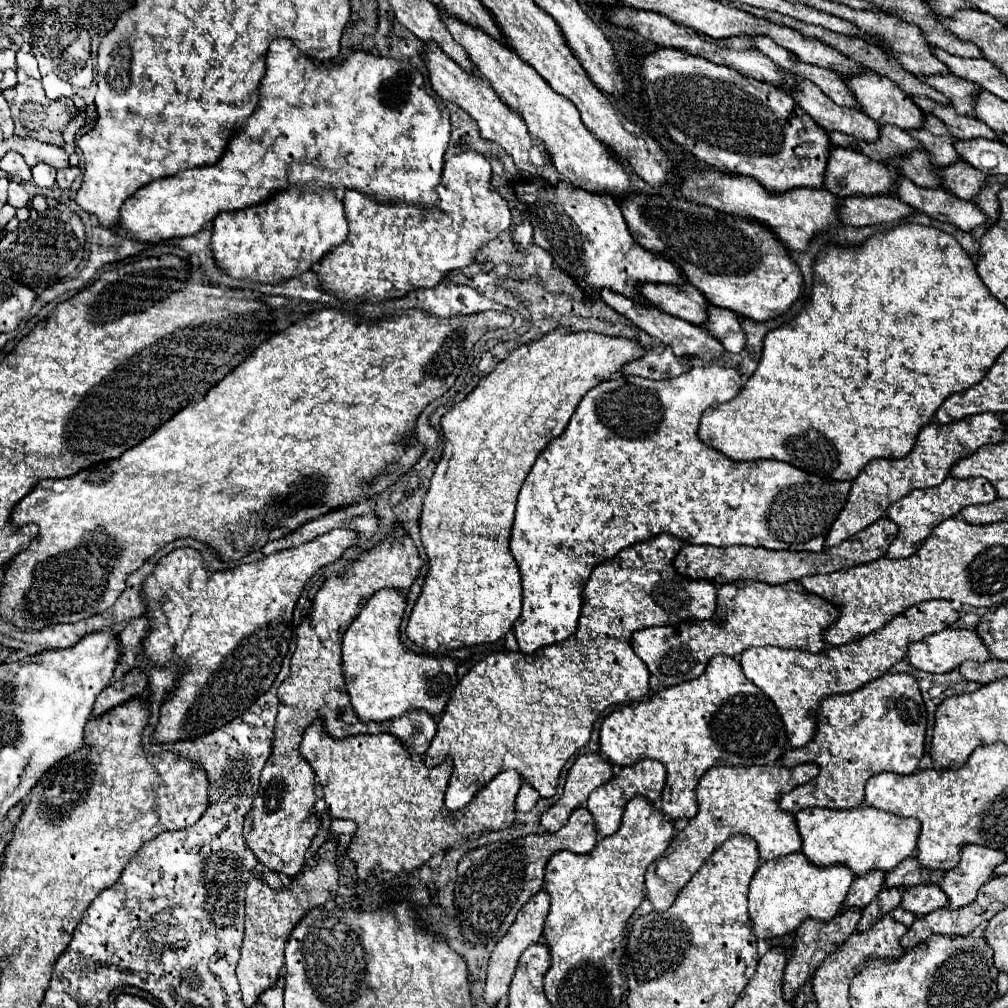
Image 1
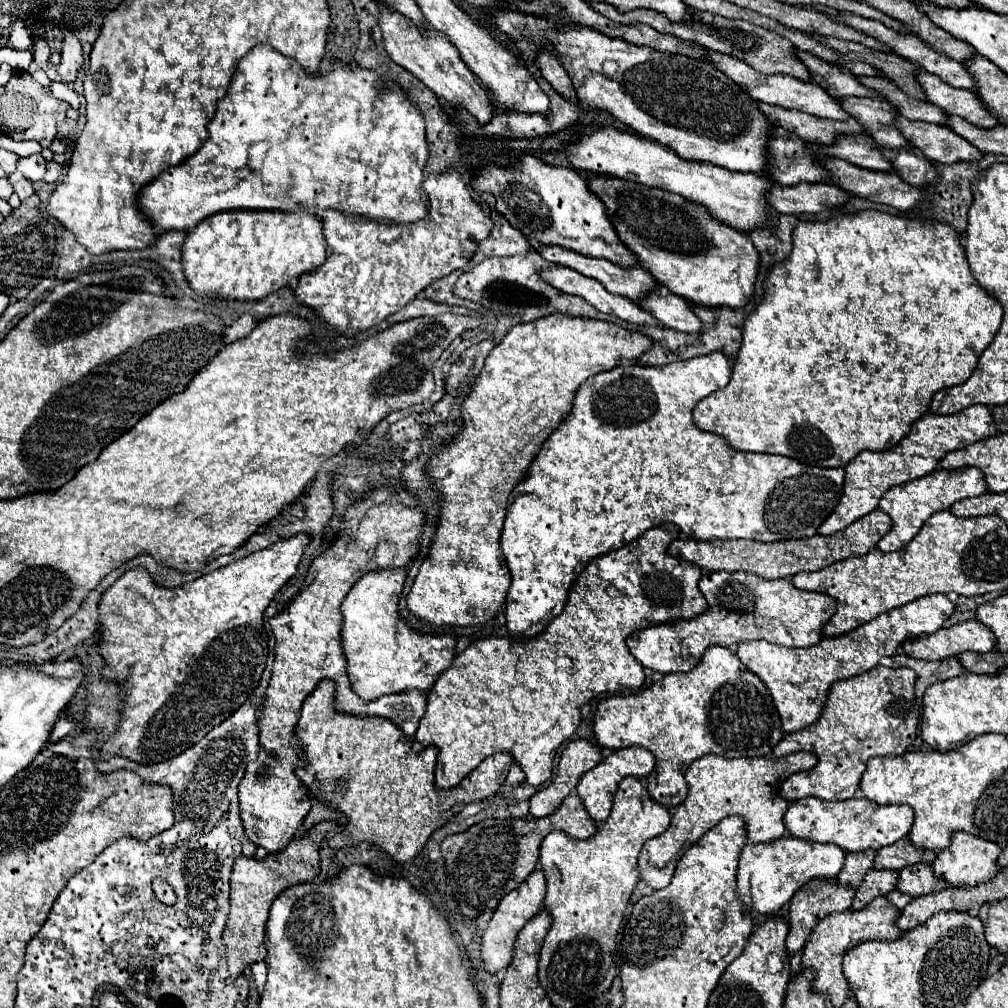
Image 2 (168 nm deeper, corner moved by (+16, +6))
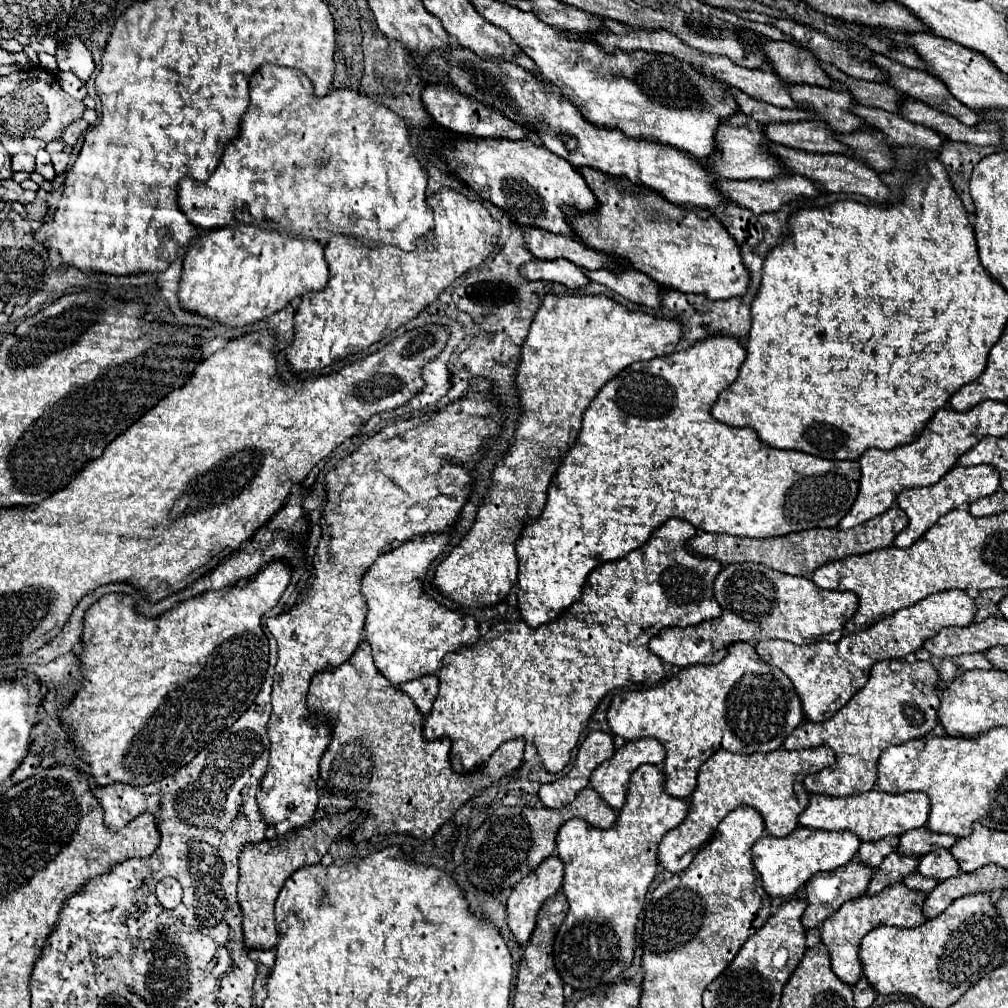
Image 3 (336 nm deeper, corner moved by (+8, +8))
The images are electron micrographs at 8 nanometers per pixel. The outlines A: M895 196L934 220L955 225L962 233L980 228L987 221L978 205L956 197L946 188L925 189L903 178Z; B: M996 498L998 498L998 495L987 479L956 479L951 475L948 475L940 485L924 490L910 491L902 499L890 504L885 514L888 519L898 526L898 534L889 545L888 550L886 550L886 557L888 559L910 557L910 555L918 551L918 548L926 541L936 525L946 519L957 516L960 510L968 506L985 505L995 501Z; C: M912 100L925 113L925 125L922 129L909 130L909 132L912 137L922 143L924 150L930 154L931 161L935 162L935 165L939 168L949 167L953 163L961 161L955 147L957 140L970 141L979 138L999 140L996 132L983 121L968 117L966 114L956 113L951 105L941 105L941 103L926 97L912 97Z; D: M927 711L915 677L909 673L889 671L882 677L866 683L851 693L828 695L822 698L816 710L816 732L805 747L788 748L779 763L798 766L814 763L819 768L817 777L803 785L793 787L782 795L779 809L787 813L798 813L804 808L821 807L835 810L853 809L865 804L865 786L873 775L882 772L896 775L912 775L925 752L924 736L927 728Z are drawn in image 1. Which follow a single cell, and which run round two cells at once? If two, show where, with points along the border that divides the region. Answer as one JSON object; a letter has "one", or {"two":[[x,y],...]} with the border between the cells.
{"A":"one","B":"one","C":{"two":[[925,114],[937,116],[957,139]]},"D":"one"}

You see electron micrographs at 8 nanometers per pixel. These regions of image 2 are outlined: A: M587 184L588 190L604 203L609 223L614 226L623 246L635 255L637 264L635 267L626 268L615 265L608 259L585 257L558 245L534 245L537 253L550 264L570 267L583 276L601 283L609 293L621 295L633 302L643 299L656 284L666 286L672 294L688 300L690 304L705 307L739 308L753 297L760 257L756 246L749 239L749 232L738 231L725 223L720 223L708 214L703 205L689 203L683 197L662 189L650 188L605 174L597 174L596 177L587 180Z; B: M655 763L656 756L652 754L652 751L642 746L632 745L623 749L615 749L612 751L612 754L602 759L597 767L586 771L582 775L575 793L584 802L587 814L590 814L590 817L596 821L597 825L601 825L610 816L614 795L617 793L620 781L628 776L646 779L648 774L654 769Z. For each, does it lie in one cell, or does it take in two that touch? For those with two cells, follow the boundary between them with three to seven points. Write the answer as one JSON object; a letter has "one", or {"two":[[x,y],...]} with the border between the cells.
{"A":{"two":[[637,265],[641,266],[657,283]]},"B":"one"}

